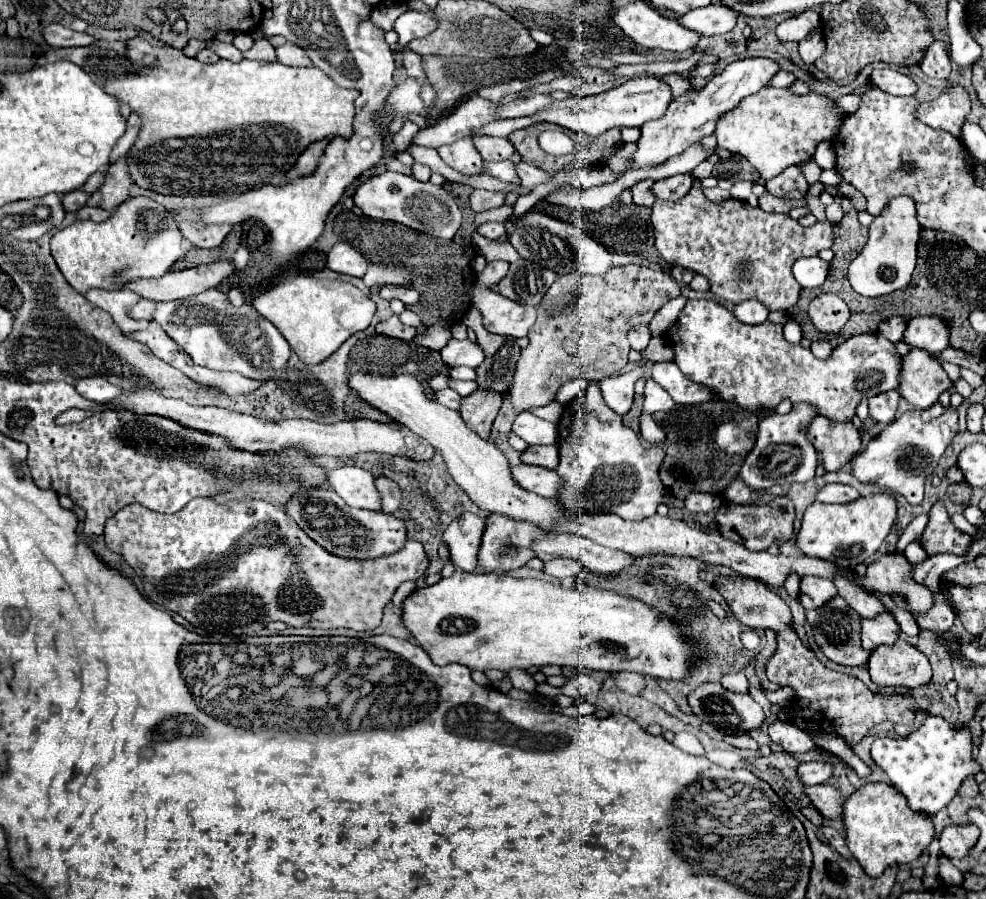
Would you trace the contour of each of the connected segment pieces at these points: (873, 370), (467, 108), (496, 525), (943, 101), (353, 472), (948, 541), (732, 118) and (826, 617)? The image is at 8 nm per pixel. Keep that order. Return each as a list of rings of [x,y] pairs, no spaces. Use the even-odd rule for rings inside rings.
[[[690,300],[678,320],[676,320],[676,332],[672,336],[672,350],[676,354],[674,362],[680,366],[680,370],[694,382],[706,384],[712,388],[718,398],[736,402],[744,410],[756,412],[760,408],[776,408],[782,398],[790,398],[792,402],[808,402],[818,408],[818,412],[830,420],[852,420],[856,406],[862,398],[878,396],[880,392],[896,390],[900,386],[900,354],[896,352],[896,346],[880,334],[856,334],[836,346],[832,350],[830,360],[818,360],[812,356],[810,350],[802,348],[800,344],[788,344],[782,336],[782,326],[764,322],[758,326],[742,324],[734,318],[730,310],[724,306],[710,302],[710,300]]]
[[[470,96],[454,112],[440,118],[436,124],[428,126],[426,130],[420,130],[414,136],[412,144],[428,146],[428,148],[452,144],[464,136],[472,136],[474,130],[496,120],[498,110],[500,108],[496,104],[492,104],[480,96]]]
[[[490,514],[486,518],[486,530],[482,536],[482,544],[480,544],[480,552],[478,552],[478,568],[482,572],[510,572],[516,570],[520,566],[524,566],[530,558],[534,558],[530,544],[532,540],[536,540],[536,536],[546,534],[544,530],[526,524],[526,522],[514,522],[506,516],[498,516],[498,514]]]
[[[950,82],[948,92],[944,92],[940,98],[926,102],[926,104],[918,104],[916,118],[932,128],[946,130],[954,134],[956,138],[962,138],[960,128],[968,112],[970,112],[968,94],[964,92],[962,86]]]
[[[340,466],[328,472],[326,484],[354,508],[380,510],[380,496],[374,486],[374,476],[358,466]]]
[[[936,502],[930,508],[930,524],[922,532],[922,544],[928,552],[928,556],[940,554],[940,552],[952,552],[952,554],[966,554],[970,546],[970,536],[962,534],[954,528],[954,524],[948,524],[950,516],[942,502]]]
[[[768,86],[744,98],[738,108],[722,116],[716,126],[716,138],[720,148],[742,154],[766,182],[788,166],[800,166],[812,160],[820,142],[832,142],[836,138],[844,116],[846,112],[840,110],[832,98],[814,90],[806,96],[798,96],[788,88]]]
[[[836,596],[828,604],[816,608],[816,610],[808,610],[806,618],[808,618],[808,624],[812,626],[816,644],[820,646],[820,650],[832,662],[842,664],[842,666],[864,666],[870,660],[870,652],[864,650],[864,648],[860,648],[860,624],[862,624],[862,616],[854,608],[850,608],[844,598]]]

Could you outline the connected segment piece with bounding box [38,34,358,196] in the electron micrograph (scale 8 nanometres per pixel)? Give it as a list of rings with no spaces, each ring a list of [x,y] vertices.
[[[142,34],[136,36],[132,40],[126,42],[98,42],[86,48],[60,48],[60,50],[48,50],[40,56],[38,64],[46,64],[46,62],[56,62],[56,60],[70,60],[74,64],[78,64],[80,68],[84,68],[96,82],[102,84],[102,88],[108,94],[114,94],[120,102],[128,102],[130,108],[134,112],[138,112],[142,116],[142,130],[140,136],[136,140],[136,144],[132,146],[132,150],[128,152],[128,168],[132,174],[132,180],[144,188],[144,190],[154,190],[158,194],[174,194],[174,196],[236,196],[242,192],[248,192],[252,188],[262,188],[266,184],[270,186],[282,186],[284,184],[284,176],[286,172],[292,168],[292,164],[296,164],[298,156],[316,140],[332,140],[336,136],[340,138],[350,138],[354,134],[354,116],[356,116],[356,106],[354,100],[358,96],[358,90],[346,90],[340,88],[338,84],[334,84],[330,80],[330,76],[326,76],[320,68],[310,66],[310,68],[292,68],[292,66],[284,66],[280,62],[256,62],[256,60],[240,60],[240,62],[230,62],[230,60],[218,60],[216,64],[204,64],[196,58],[188,58],[182,54],[182,50],[176,50],[156,38],[152,38],[150,34]]]

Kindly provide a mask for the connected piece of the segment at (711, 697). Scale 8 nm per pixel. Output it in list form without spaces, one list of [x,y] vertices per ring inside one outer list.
[[[706,682],[702,686],[698,686],[690,696],[688,702],[692,706],[692,712],[708,724],[714,724],[716,728],[722,728],[726,734],[734,736],[734,734],[744,734],[750,732],[754,728],[760,728],[762,724],[766,724],[766,716],[764,710],[752,700],[752,696],[748,694],[736,694],[726,690],[722,684],[718,682]]]

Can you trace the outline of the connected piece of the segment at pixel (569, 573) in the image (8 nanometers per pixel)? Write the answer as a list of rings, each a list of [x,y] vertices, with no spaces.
[[[556,558],[556,560],[550,560],[544,564],[544,574],[550,574],[554,578],[574,578],[578,572],[580,572],[580,564],[576,560],[570,560],[570,558]]]

